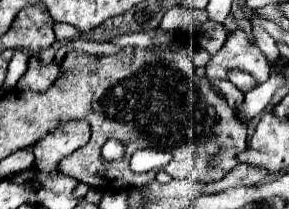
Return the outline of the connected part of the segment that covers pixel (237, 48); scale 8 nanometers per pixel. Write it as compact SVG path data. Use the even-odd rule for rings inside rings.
M235 30L223 48L211 56L207 64L207 78L213 80L227 80L231 70L243 70L253 75L258 85L268 80L272 68L269 66L265 54L259 50L255 40L243 30Z

